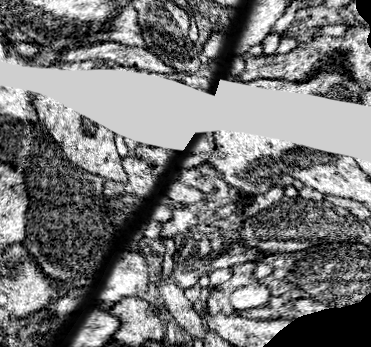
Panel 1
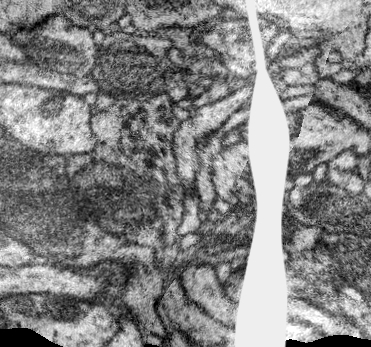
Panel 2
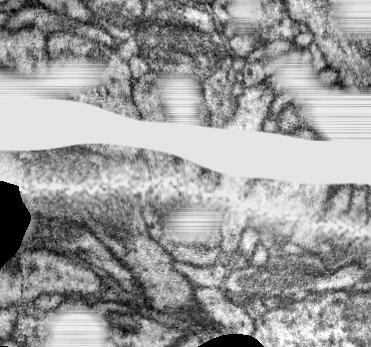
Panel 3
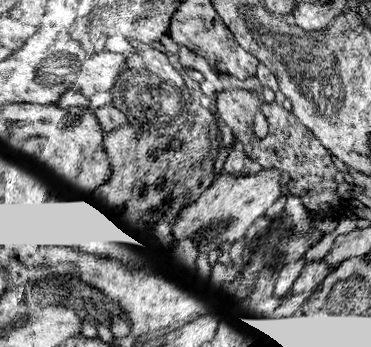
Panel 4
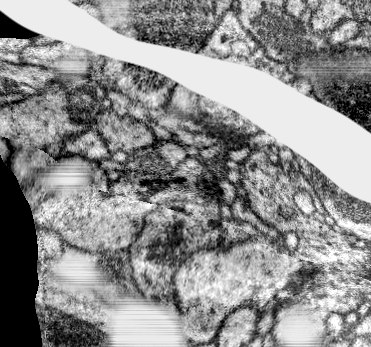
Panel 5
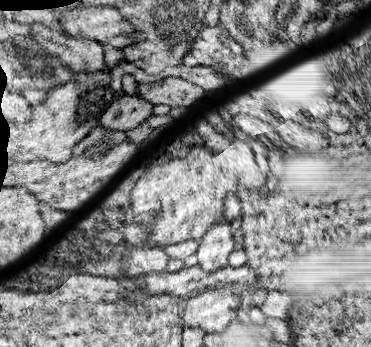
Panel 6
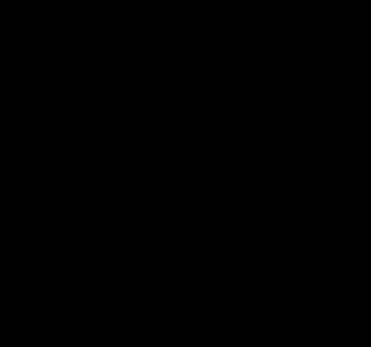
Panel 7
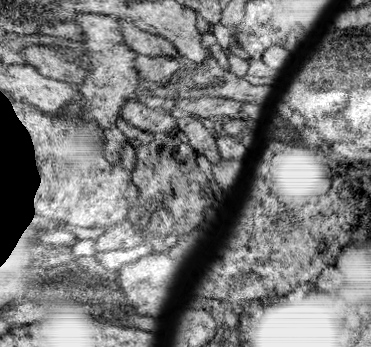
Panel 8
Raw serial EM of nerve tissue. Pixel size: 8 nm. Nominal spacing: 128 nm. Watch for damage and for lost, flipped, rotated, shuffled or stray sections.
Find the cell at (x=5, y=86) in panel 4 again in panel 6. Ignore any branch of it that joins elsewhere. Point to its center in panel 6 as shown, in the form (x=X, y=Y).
(x=58, y=128)

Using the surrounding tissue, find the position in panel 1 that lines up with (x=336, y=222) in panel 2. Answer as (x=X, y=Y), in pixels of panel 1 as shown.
(x=318, y=234)

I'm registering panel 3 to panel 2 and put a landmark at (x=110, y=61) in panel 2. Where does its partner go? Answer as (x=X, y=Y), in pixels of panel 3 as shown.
(x=150, y=21)

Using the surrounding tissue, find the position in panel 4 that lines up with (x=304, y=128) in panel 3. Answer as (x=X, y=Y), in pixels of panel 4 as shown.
(x=278, y=155)

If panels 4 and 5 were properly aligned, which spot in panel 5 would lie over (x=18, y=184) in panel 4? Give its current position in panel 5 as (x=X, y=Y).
(x=52, y=264)

